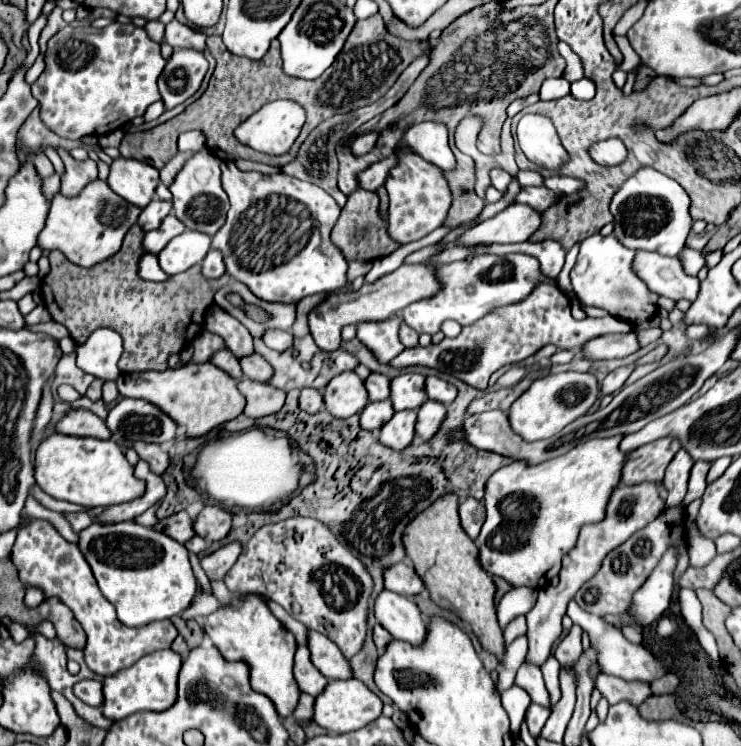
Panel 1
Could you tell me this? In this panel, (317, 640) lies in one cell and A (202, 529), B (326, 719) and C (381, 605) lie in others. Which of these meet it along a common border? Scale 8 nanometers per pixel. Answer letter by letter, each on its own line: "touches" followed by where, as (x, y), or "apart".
A: apart
B: touches (341, 679)
C: apart

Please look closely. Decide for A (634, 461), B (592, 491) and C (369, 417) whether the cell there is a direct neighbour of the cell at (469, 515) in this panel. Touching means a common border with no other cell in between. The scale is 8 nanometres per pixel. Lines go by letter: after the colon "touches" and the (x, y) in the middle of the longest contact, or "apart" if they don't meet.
A: apart
B: touches (484, 520)
C: apart

